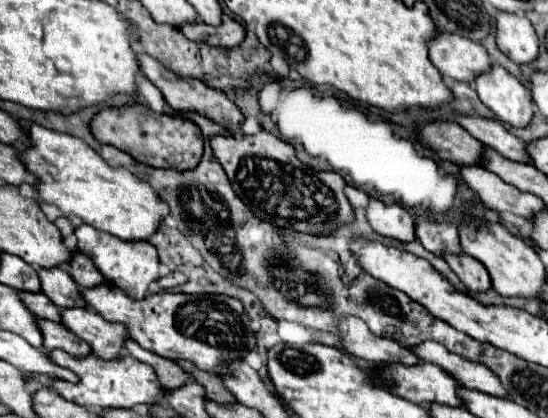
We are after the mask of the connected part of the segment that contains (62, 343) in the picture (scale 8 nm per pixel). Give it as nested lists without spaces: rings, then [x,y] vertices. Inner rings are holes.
[[[38,319],[38,325],[42,327],[42,335],[44,335],[44,349],[50,353],[54,349],[62,349],[72,357],[86,357],[92,353],[90,345],[82,339],[78,339],[72,331],[68,331],[64,325],[54,323],[54,321],[46,321],[46,319]]]

